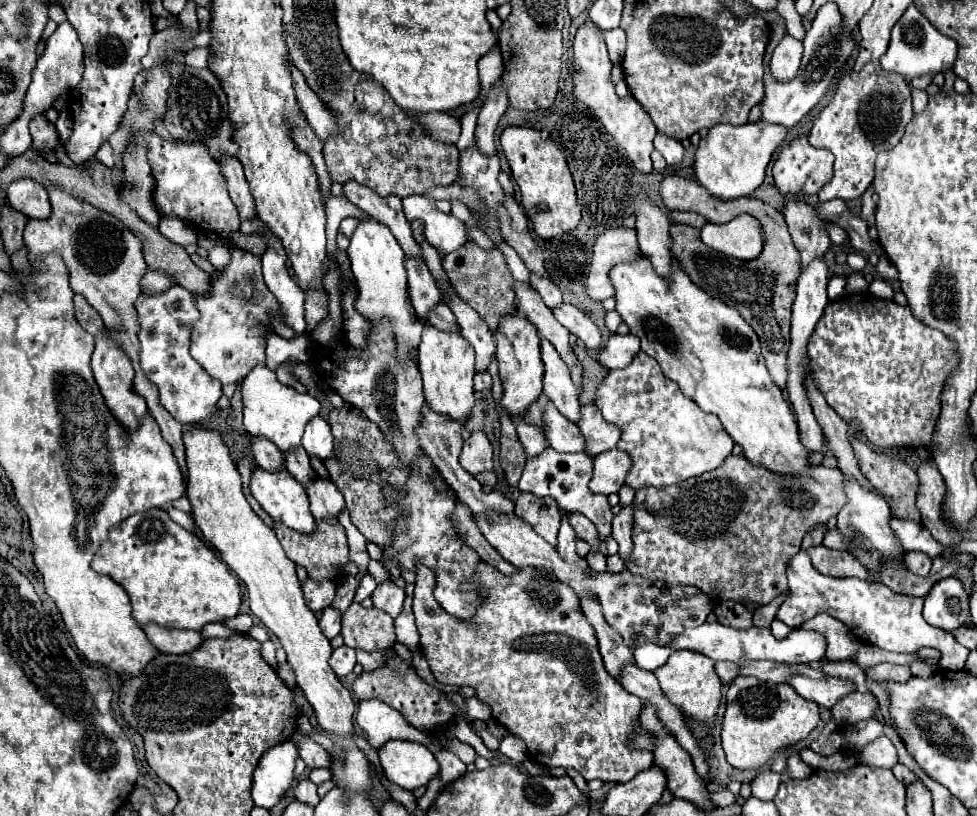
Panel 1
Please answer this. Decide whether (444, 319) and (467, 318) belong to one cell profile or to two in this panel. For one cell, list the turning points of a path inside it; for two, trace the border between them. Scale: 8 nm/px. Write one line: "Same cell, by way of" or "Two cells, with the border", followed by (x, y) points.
Two cells, with the border (443, 301), (452, 309), (454, 316), (456, 316), (456, 320), (458, 321), (460, 327), (459, 333)

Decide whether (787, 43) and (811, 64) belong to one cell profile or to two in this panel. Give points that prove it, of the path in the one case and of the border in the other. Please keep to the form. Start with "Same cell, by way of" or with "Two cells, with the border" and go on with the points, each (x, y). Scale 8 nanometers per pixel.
Two cells, with the border (767, 69), (769, 73), (780, 82), (786, 83), (792, 81), (797, 76), (798, 70), (801, 66), (801, 59), (803, 54), (802, 41)

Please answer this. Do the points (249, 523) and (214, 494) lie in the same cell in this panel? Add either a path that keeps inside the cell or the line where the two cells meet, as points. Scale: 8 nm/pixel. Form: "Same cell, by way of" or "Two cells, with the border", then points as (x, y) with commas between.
Same cell, by way of (230, 510)

